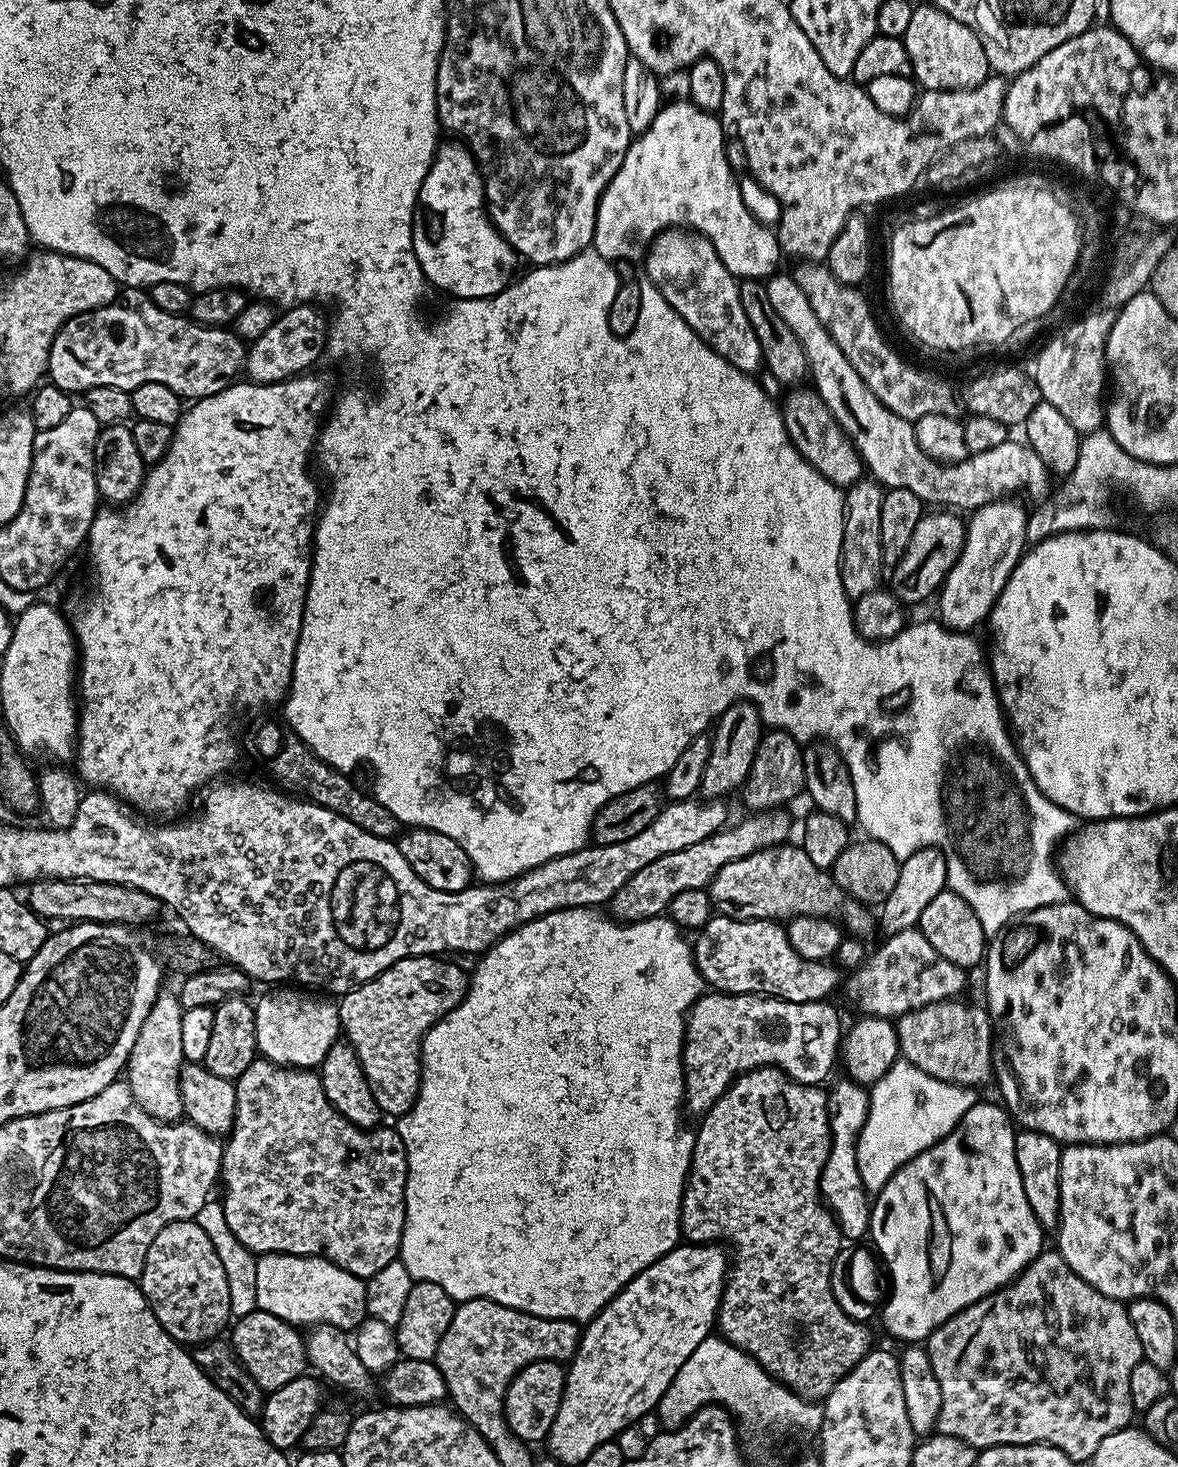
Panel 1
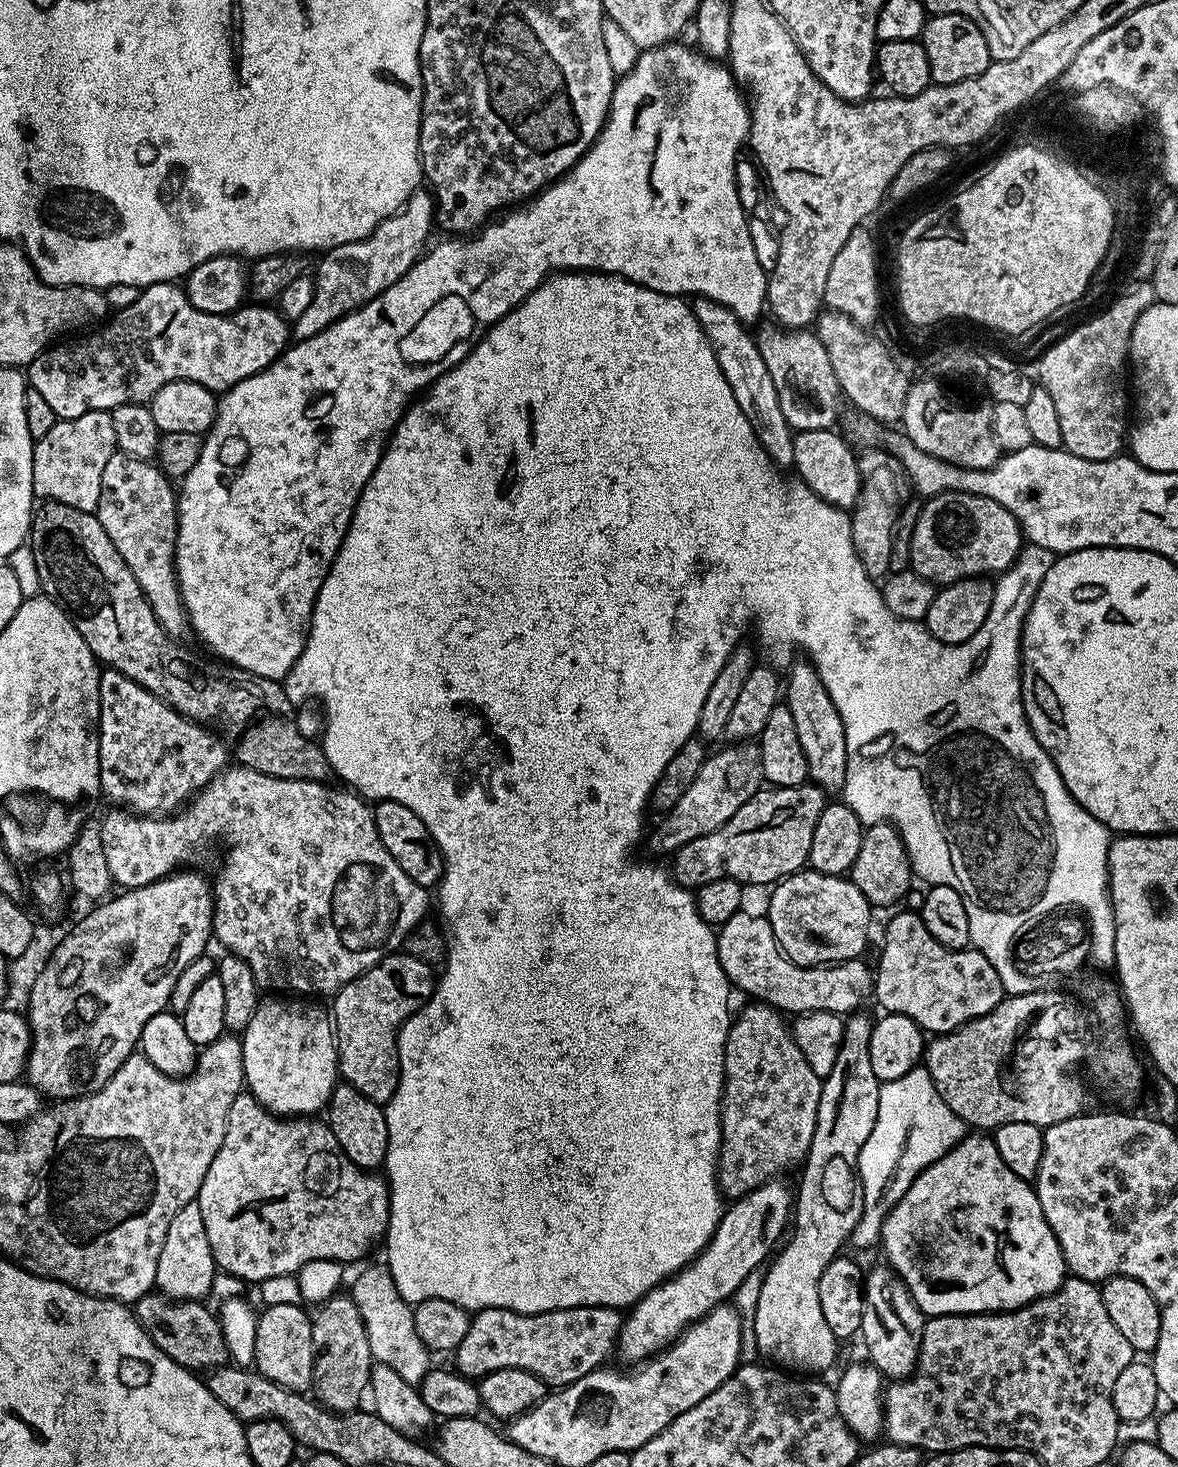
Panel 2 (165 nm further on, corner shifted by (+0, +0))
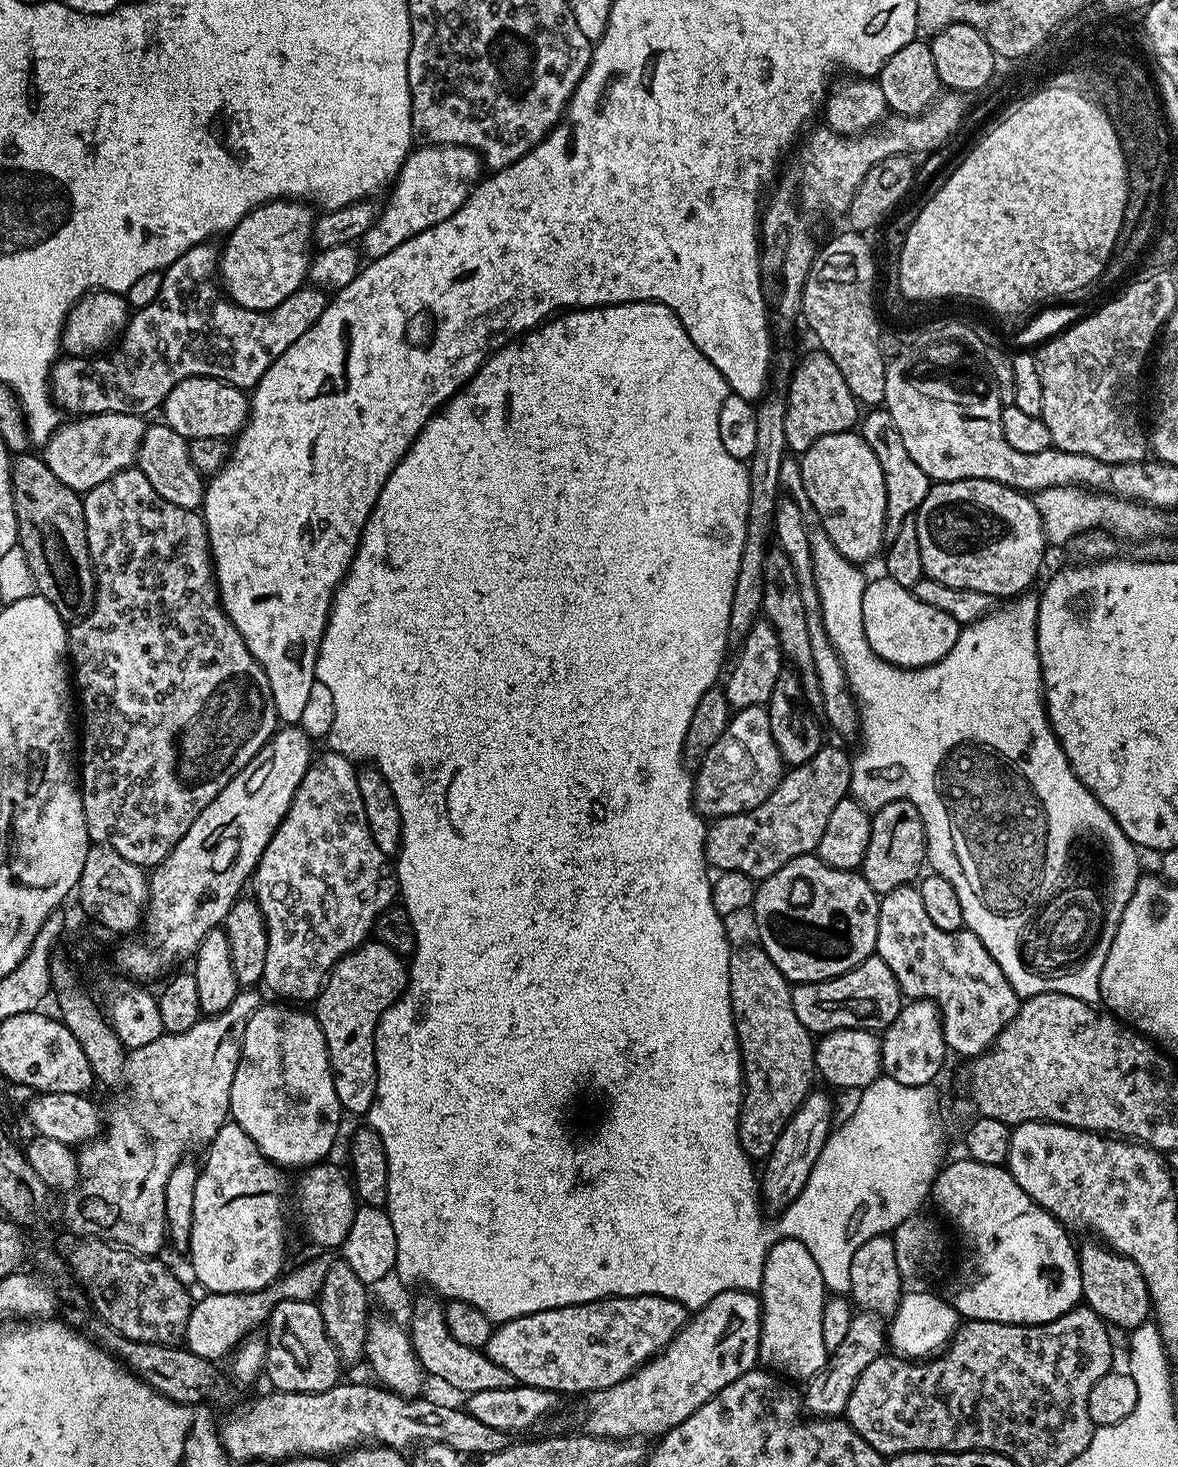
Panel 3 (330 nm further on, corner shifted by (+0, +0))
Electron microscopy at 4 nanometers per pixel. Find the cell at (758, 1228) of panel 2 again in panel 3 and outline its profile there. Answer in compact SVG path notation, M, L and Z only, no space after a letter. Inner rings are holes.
M813 1090L798 1106L798 1110L784 1124L782 1134L778 1134L778 1142L770 1150L770 1154L763 1161L764 1172L759 1177L760 1195L763 1203L775 1210L783 1210L798 1198L798 1194L806 1186L810 1174L814 1170L814 1162L818 1162L818 1154L822 1154L824 1144L833 1131L832 1100L824 1092Z

